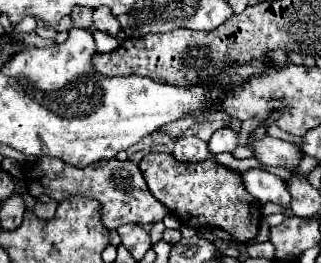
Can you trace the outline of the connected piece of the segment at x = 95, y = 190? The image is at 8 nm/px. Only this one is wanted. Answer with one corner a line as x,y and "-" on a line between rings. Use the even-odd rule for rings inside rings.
43,156
37,160
37,164
27,166
25,182
27,182
27,190
31,196
47,194
55,200
65,200
71,196
83,196
83,198
97,200
101,204
101,224
109,230
119,228
119,226
129,224
129,222
135,222
135,224
161,222
169,214
165,204
161,204
149,192
139,166
131,160
121,162
117,158
111,158
111,160
95,162
95,164
85,166
85,168
77,168
77,166
71,166
63,160

